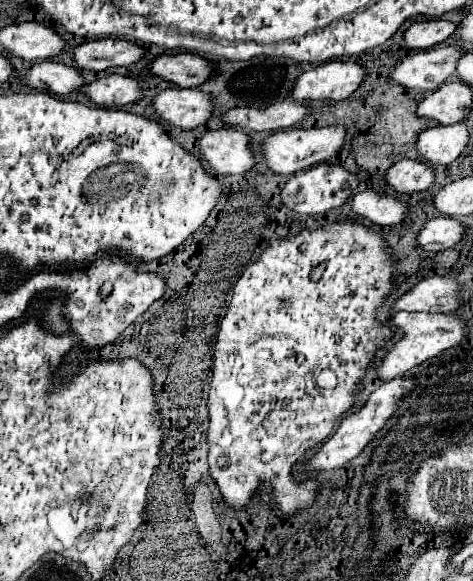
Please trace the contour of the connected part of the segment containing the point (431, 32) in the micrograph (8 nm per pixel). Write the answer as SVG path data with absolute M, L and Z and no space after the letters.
M425 20L425 22L415 22L411 28L405 32L405 44L411 50L429 50L441 42L445 42L453 32L455 24L447 20Z

